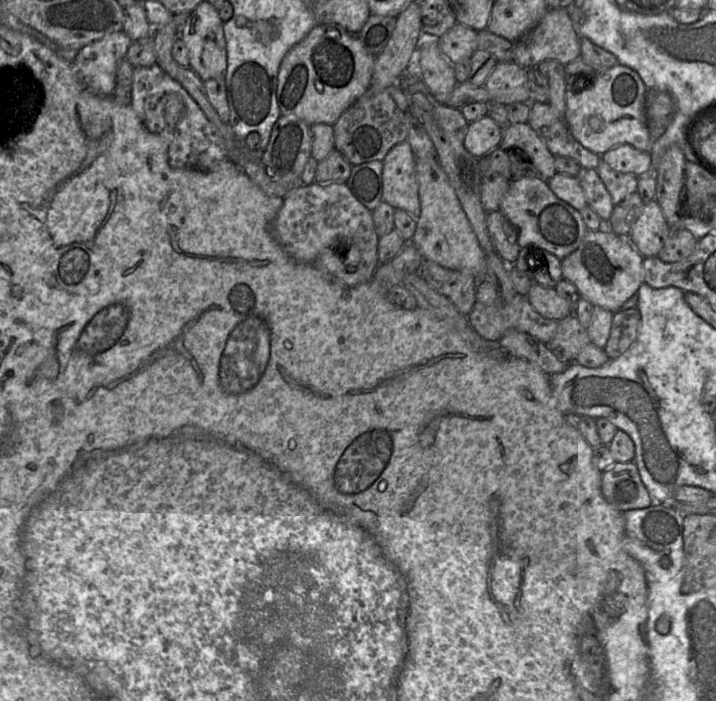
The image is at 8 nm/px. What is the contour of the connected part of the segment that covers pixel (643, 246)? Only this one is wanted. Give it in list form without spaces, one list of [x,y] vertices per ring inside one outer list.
[[[656,200],[644,204],[629,241],[645,257],[657,257],[671,235],[671,228]]]

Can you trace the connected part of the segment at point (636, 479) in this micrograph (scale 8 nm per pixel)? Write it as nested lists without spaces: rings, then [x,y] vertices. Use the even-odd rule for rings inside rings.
[[[615,462],[602,472],[601,491],[608,503],[619,511],[649,507],[652,499],[636,464]]]

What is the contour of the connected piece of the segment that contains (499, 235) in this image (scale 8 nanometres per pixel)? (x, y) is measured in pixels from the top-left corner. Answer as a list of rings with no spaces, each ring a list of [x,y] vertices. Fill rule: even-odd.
[[[499,210],[487,212],[486,226],[497,254],[506,264],[513,265],[521,249],[517,243],[517,229]]]

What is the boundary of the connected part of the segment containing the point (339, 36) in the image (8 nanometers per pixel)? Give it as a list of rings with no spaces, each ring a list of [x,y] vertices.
[[[339,24],[316,25],[306,37],[294,45],[284,56],[277,76],[277,101],[282,115],[294,115],[309,125],[333,126],[345,112],[369,88],[374,60],[356,34],[348,32]]]

